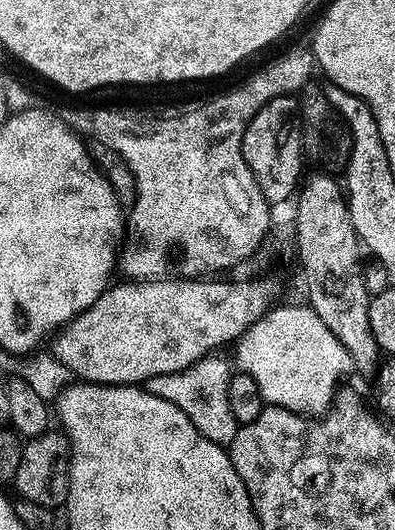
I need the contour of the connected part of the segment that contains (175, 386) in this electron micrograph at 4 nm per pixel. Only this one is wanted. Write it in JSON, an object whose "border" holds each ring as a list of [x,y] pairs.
{"border":[[[210,355],[201,361],[196,361],[191,367],[187,367],[178,373],[168,373],[151,377],[147,382],[147,388],[151,395],[159,395],[159,399],[167,399],[167,403],[175,403],[191,423],[215,444],[227,447],[235,439],[238,431],[235,415],[231,415],[231,403],[227,403],[227,383],[231,376],[231,365],[224,361],[221,355]]]}

